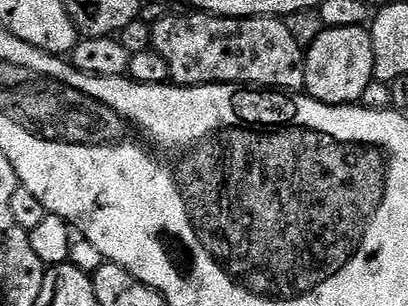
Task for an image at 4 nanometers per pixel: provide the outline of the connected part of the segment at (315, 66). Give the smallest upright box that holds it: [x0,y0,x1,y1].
[304,27,376,104]

